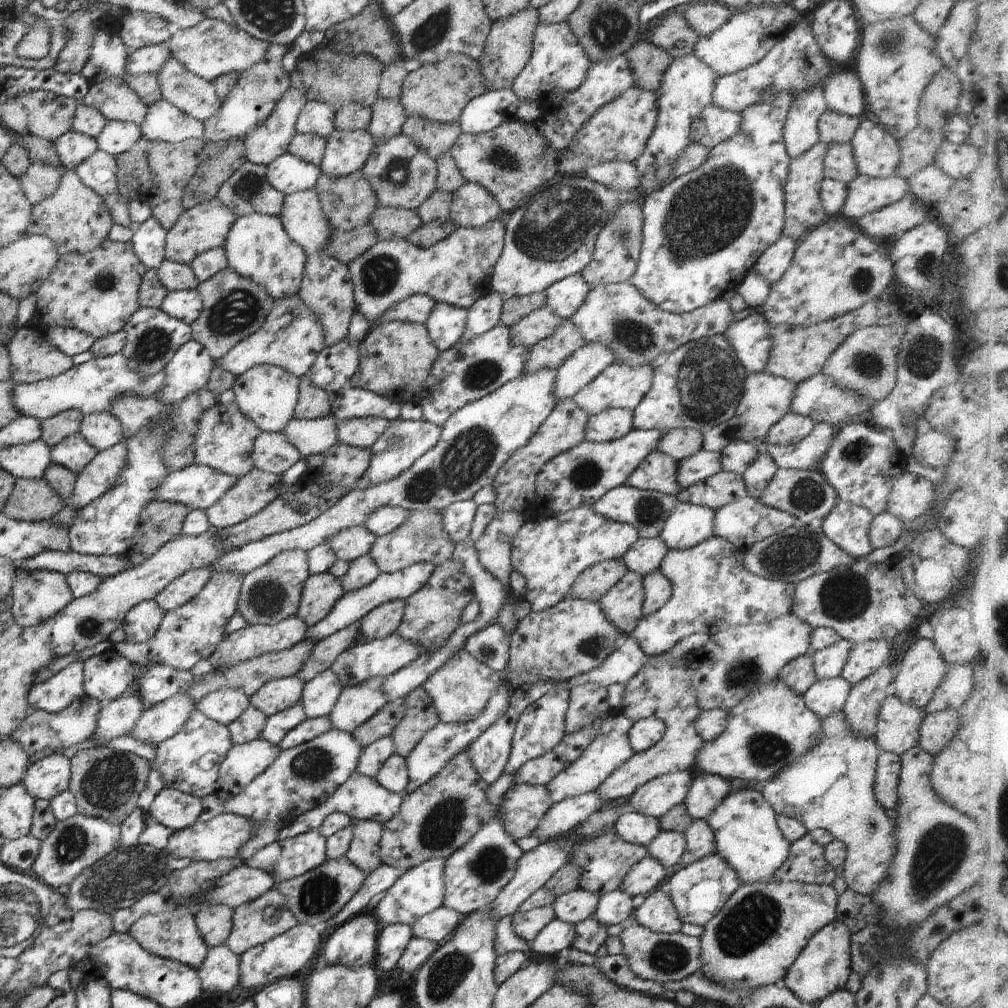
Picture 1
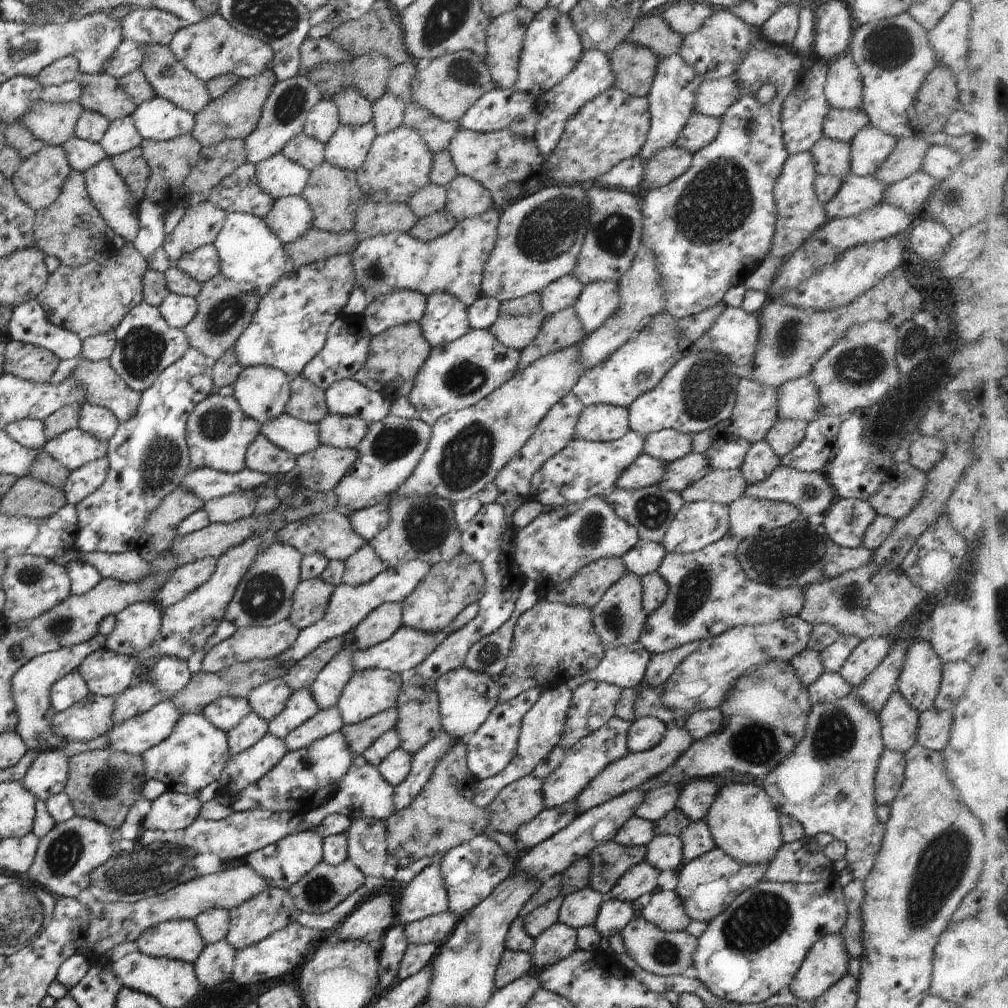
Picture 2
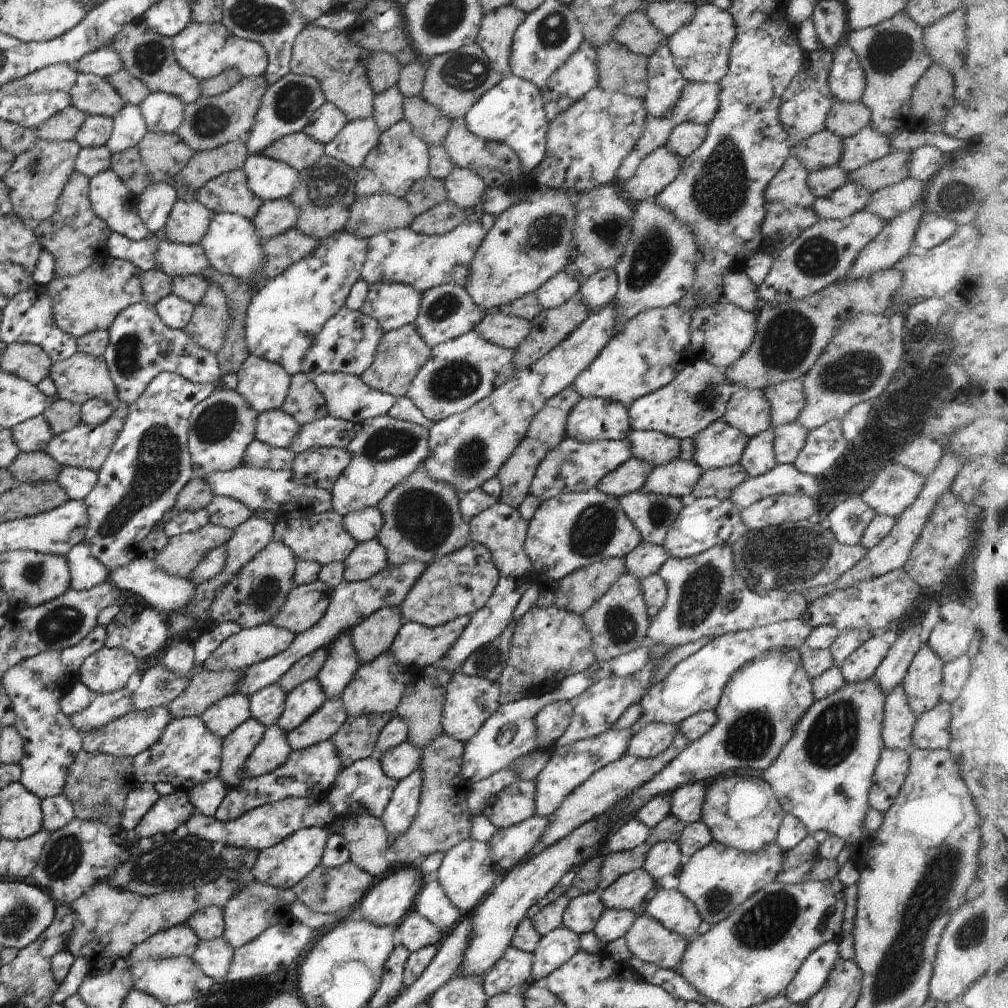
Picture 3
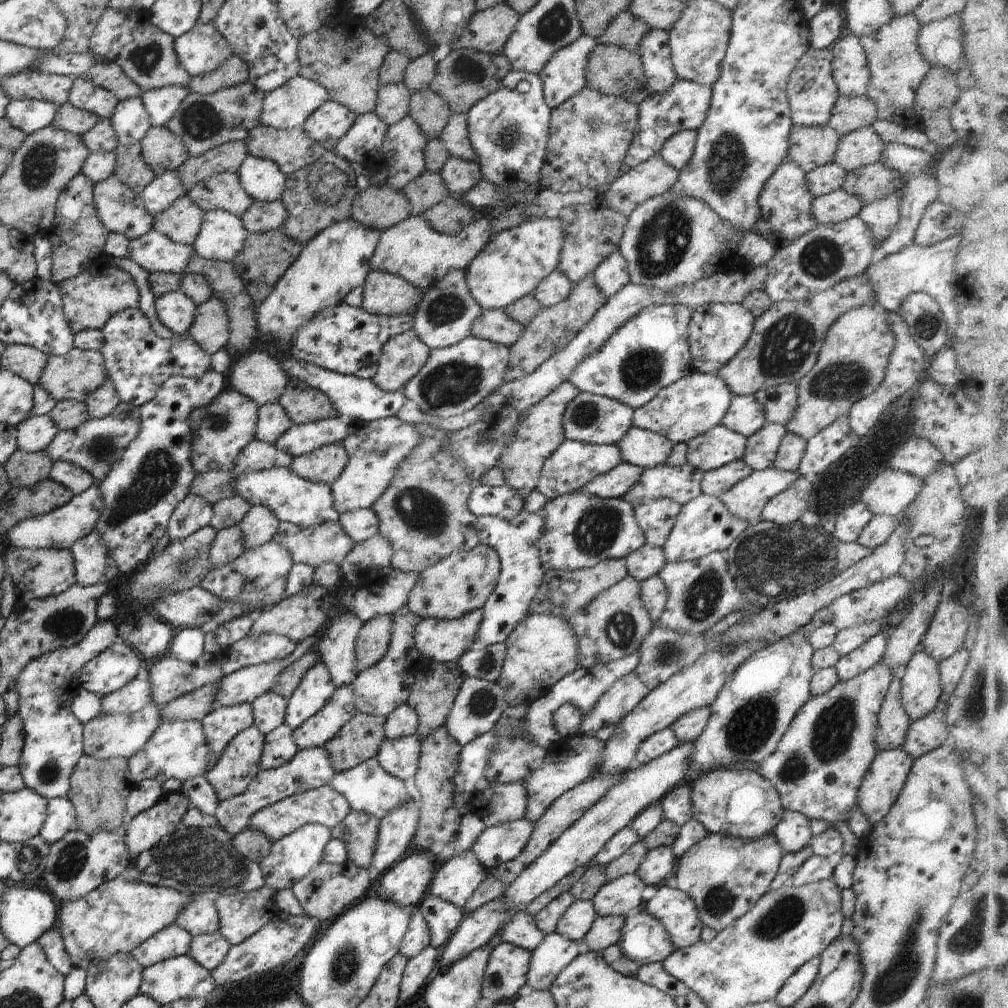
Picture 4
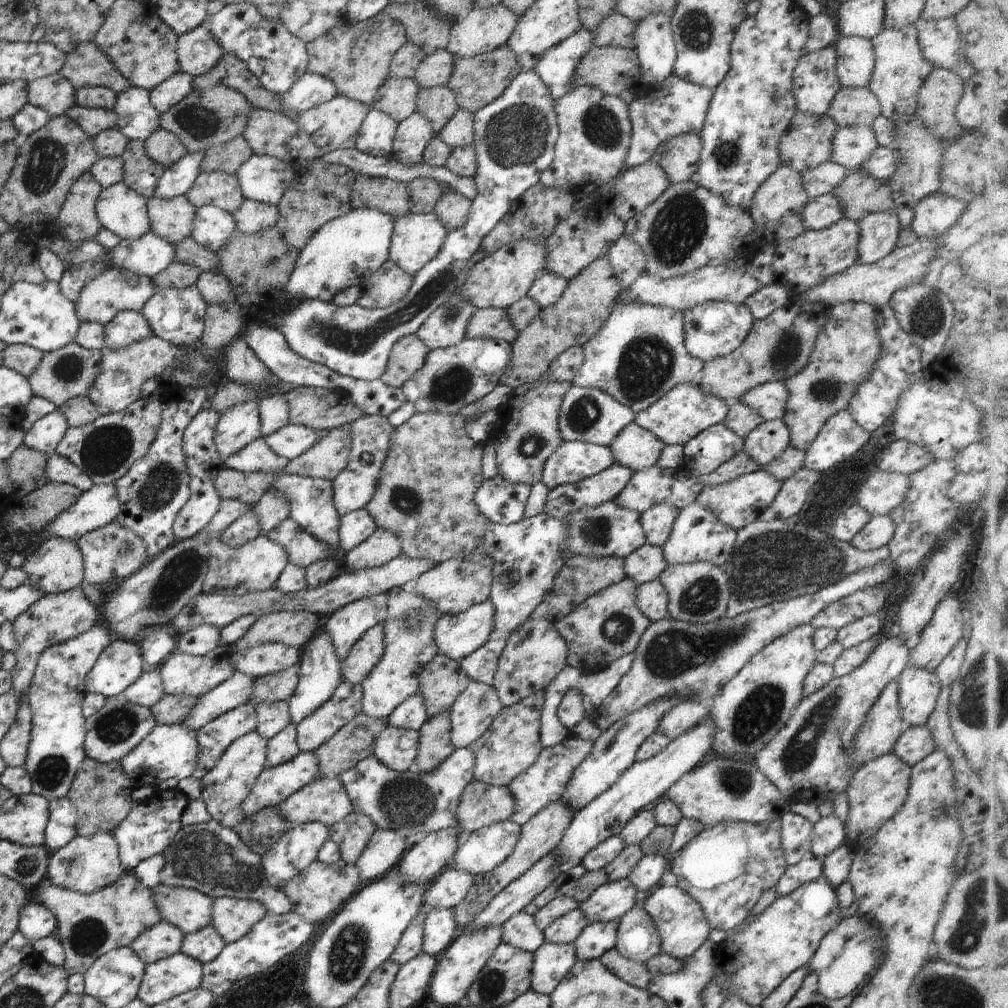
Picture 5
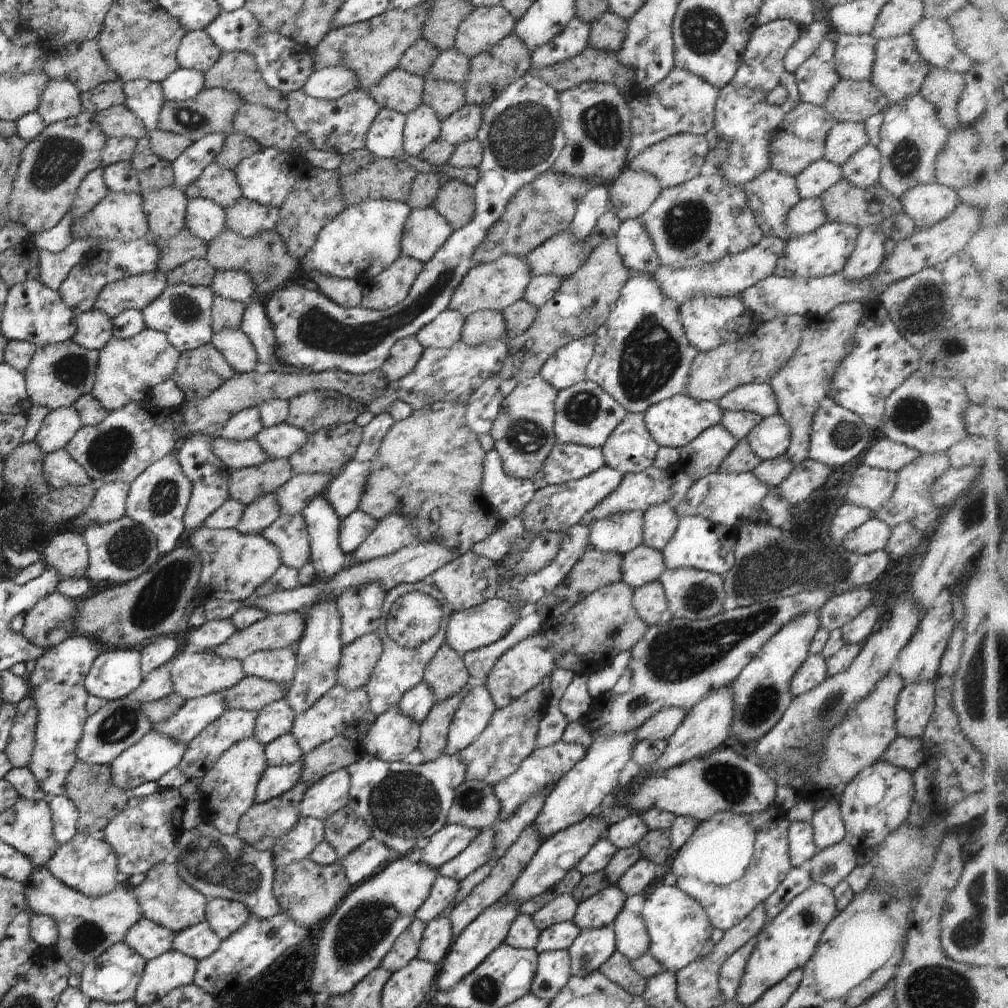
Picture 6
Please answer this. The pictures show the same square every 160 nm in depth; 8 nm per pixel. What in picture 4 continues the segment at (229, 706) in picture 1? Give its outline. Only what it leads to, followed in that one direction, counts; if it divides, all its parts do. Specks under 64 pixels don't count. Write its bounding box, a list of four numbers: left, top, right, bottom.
[200,703,253,764]

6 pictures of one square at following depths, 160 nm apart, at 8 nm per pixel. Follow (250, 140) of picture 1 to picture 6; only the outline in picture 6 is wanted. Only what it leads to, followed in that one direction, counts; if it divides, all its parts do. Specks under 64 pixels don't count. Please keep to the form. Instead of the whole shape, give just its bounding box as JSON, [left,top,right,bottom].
[302,66,358,100]

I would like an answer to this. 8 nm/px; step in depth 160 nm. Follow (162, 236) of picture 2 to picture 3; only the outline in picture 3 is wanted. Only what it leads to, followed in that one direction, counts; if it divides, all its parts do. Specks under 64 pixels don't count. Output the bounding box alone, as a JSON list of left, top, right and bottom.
[137,182,178,234]

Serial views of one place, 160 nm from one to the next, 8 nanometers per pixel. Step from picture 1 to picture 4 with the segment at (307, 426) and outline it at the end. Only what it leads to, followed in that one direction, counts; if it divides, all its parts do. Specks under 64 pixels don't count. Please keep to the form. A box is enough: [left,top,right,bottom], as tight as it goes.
[255,401,292,445]

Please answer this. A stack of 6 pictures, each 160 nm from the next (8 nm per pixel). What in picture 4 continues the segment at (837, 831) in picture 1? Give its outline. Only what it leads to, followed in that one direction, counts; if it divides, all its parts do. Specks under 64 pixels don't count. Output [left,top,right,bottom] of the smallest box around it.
[758,660,894,826]

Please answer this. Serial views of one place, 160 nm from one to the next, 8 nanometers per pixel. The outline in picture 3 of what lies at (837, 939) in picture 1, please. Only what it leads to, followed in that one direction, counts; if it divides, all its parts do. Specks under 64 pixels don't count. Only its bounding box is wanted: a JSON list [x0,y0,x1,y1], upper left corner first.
[784,941,840,1006]

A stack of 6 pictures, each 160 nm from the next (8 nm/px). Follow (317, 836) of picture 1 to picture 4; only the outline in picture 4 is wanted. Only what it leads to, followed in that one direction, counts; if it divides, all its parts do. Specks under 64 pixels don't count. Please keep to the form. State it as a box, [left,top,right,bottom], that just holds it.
[260,823,331,891]

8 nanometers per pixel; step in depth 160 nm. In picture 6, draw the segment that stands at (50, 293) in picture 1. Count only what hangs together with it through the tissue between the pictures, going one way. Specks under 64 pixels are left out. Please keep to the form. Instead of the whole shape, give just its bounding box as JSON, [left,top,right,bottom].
[94,271,167,319]

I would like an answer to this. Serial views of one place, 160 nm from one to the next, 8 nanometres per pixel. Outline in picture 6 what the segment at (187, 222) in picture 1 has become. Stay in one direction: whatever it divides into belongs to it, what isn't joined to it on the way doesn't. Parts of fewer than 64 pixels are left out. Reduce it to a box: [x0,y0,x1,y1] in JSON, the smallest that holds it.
[142,185,188,239]

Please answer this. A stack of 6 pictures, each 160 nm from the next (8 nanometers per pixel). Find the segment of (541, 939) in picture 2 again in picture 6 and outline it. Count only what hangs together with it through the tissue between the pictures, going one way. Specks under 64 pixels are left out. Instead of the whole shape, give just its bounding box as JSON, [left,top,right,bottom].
[531,950,571,1002]

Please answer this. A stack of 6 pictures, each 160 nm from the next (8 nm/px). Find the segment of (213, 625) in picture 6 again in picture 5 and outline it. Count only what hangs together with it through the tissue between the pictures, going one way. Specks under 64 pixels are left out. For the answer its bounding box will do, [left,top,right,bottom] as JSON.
[177,625,219,656]

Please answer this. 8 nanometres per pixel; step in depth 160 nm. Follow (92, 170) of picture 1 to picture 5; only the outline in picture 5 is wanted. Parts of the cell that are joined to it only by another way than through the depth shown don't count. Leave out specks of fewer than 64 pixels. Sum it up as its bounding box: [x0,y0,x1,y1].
[95,183,151,240]

